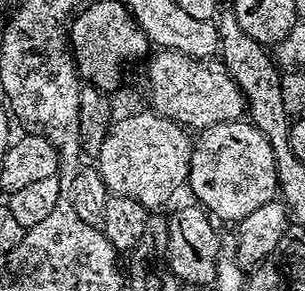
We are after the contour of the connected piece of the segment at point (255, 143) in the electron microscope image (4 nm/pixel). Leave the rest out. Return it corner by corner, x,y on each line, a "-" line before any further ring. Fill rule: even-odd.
249,120
217,123
211,129
202,131
200,142
194,143
191,151
191,172
189,190
195,193
194,201
206,210
212,219
220,223
231,221
238,223
248,218
257,208
267,203
274,203
279,189
279,173
275,167
273,148
269,140

